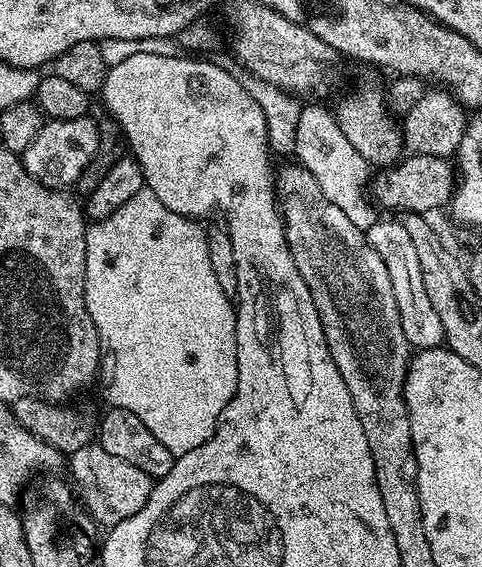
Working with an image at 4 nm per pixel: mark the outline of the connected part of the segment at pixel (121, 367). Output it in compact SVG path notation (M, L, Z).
M138 197L127 201L123 209L115 209L111 217L94 222L85 233L85 304L101 337L99 384L109 398L109 407L125 407L127 413L139 415L143 425L147 425L147 429L151 429L151 433L155 433L163 445L172 447L174 456L187 453L190 447L198 447L206 439L212 439L221 409L227 406L230 394L237 388L237 325L231 321L231 301L221 294L218 282L213 279L211 261L206 255L206 232L201 229L197 231L197 227L198 224L187 217L173 215L163 201Z

